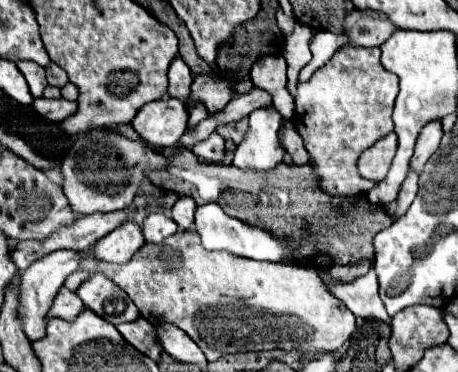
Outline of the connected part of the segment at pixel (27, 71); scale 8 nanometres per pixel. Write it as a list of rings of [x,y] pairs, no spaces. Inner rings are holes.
[[[28,60],[19,61],[17,67],[22,71],[22,75],[26,77],[32,95],[34,97],[42,97],[42,91],[48,85],[46,83],[46,71],[44,71],[44,67],[40,67],[38,63]]]

